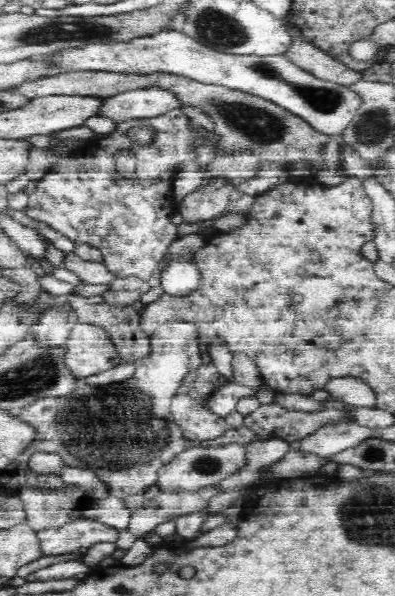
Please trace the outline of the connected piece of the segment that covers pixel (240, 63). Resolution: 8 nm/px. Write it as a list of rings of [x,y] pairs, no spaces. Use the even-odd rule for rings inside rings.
[[[179,29],[172,31],[164,30],[160,35],[140,38],[136,41],[127,42],[127,44],[110,44],[109,42],[106,45],[91,45],[81,50],[74,50],[48,58],[53,58],[60,62],[60,74],[88,70],[136,72],[137,74],[162,72],[187,76],[187,78],[192,78],[192,80],[203,84],[242,90],[278,104],[281,108],[285,108],[285,110],[302,118],[304,122],[307,122],[320,134],[340,135],[352,124],[354,116],[356,116],[362,104],[362,97],[354,92],[349,85],[320,80],[320,78],[316,78],[316,76],[294,66],[294,64],[286,59],[286,56],[237,56],[223,54],[200,44],[198,41],[194,41],[192,38],[184,35]]]

